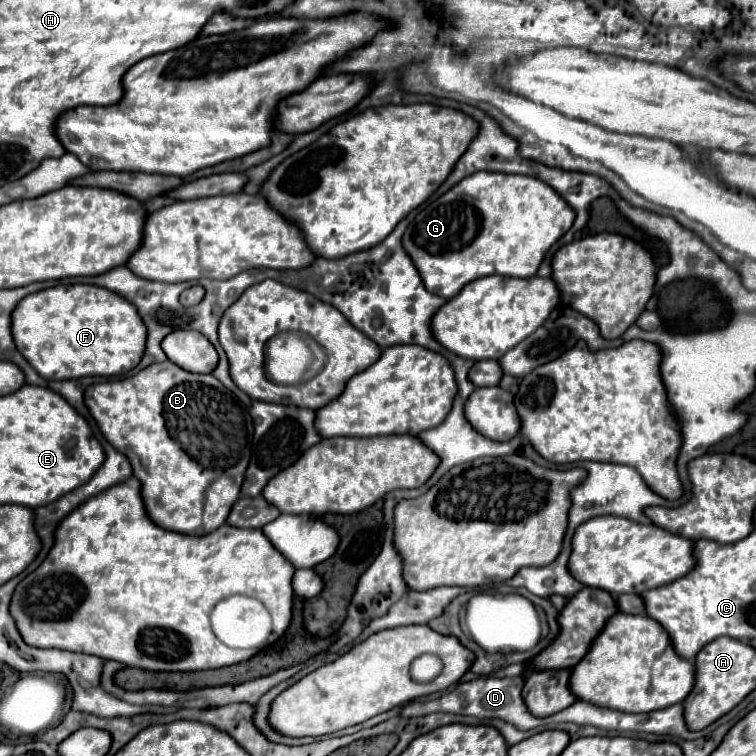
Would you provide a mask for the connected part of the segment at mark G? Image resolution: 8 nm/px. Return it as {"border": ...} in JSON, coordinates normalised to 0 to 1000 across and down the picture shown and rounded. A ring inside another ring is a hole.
{"border":[[[631,226],[610,237],[581,263],[565,269],[565,274],[549,284],[533,311],[533,329],[546,343],[565,385],[597,396],[612,382],[612,377],[652,361],[671,366],[705,366],[724,329],[753,306],[758,290],[758,276],[710,234]]]}

